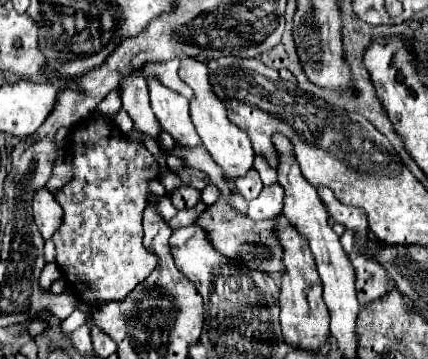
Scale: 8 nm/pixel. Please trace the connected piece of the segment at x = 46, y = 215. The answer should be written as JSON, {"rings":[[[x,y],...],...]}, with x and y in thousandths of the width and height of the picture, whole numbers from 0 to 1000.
{"rings":[[[105,521],[82,532],[82,543],[77,543],[77,604],[82,604],[82,621],[86,621],[100,666],[114,666],[138,638],[143,599],[147,599],[147,582],[138,577],[129,549]]]}

